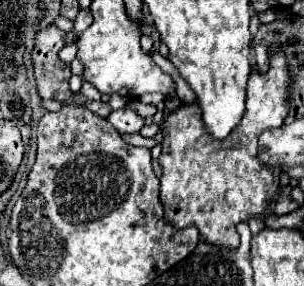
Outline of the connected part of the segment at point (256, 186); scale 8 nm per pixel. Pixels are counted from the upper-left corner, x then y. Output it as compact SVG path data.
M272 54L270 60L270 70L266 74L260 74L256 68L250 74L248 80L248 94L246 94L246 112L238 128L230 132L226 140L210 140L206 132L202 132L202 118L198 112L198 106L180 106L174 110L162 124L162 154L160 154L160 166L164 170L160 178L160 200L164 204L164 220L172 224L174 228L182 230L186 226L196 226L202 242L206 244L216 244L218 248L230 248L234 250L238 244L238 234L236 234L236 224L250 220L252 216L264 214L272 198L278 190L278 176L280 168L266 166L258 160L258 136L266 128L280 126L286 118L286 84L288 84L288 68L286 68L286 58L282 54Z

